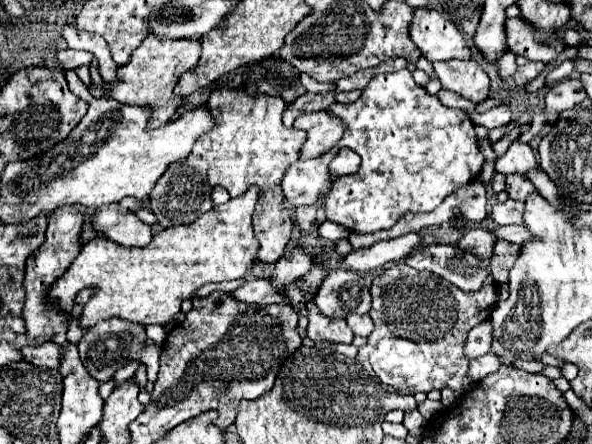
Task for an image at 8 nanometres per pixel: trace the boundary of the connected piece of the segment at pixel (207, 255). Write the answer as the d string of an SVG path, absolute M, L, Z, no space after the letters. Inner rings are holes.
M248 189L248 193L236 199L230 199L228 203L212 207L208 213L204 213L190 225L170 227L170 229L156 233L150 245L146 247L124 249L122 245L116 245L114 241L108 241L104 237L94 237L82 247L80 255L72 261L70 269L48 289L46 301L58 307L58 311L70 313L76 295L82 289L94 289L90 301L86 303L86 309L78 317L78 323L82 329L90 329L92 325L96 325L96 321L104 321L112 317L120 317L124 321L140 323L140 325L172 323L174 315L180 311L180 303L184 299L190 299L198 287L206 283L222 283L222 281L240 279L252 269L252 265L256 263L256 249L258 249L256 237L252 233L252 223L250 223L256 197L258 197L258 191Z

